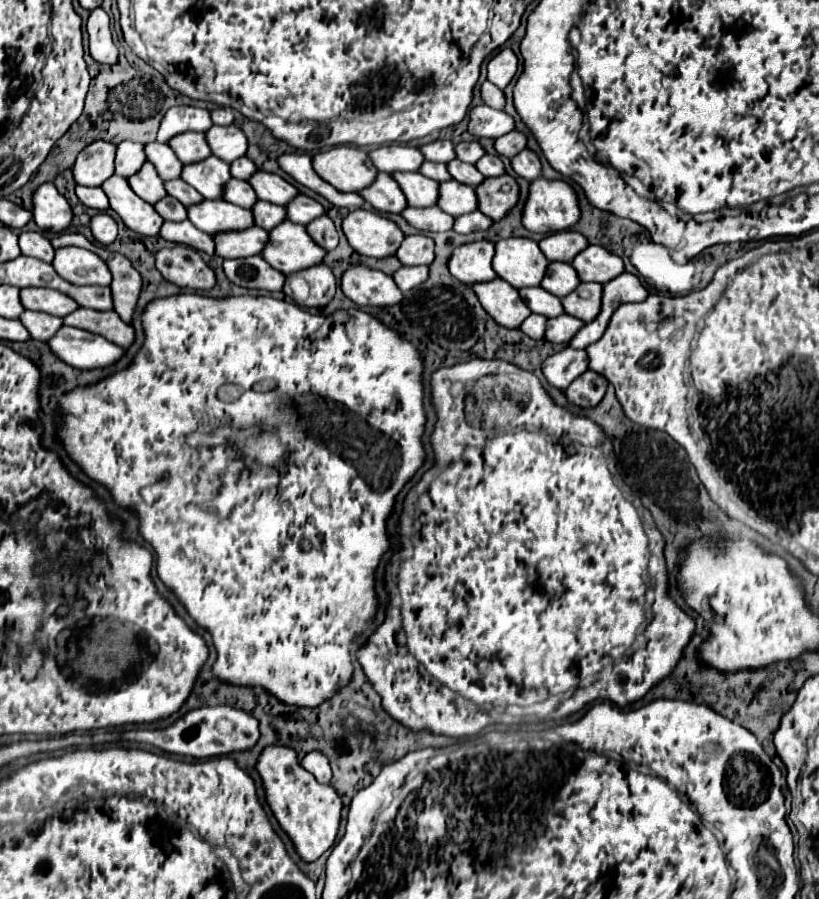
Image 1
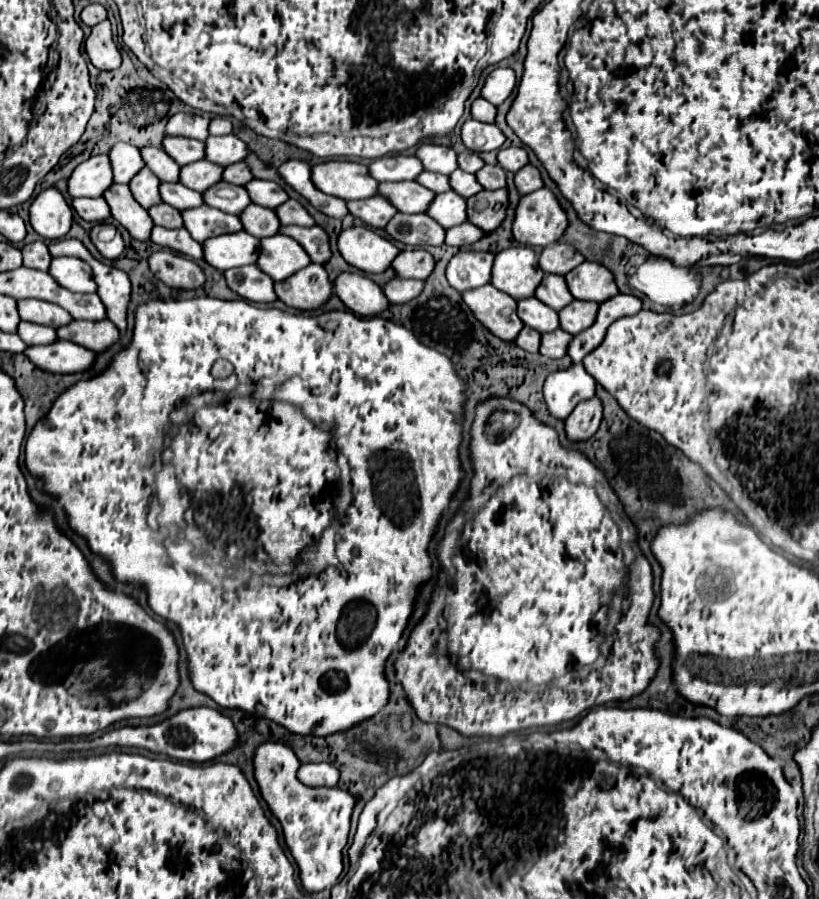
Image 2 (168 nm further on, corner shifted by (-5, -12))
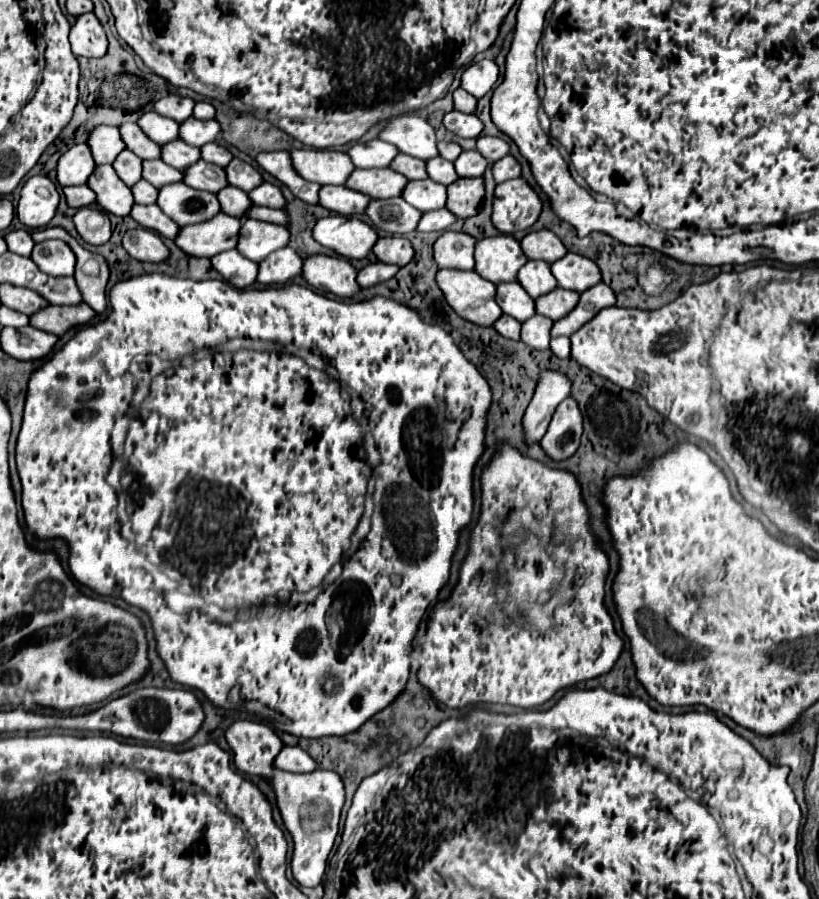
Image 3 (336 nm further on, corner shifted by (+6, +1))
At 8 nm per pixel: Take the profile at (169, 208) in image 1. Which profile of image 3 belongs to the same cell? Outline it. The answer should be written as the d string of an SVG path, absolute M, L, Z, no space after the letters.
M139 180L133 188L133 196L135 196L135 202L137 204L155 204L157 200L157 188L153 184L149 184L147 180Z

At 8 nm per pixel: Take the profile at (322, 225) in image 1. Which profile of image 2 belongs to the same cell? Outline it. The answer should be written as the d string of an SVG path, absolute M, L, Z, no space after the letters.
M290 225L290 227L282 227L280 233L294 237L306 249L306 253L310 255L310 259L314 263L324 265L326 261L330 261L330 257L332 257L330 237L328 237L328 233L320 225L314 225L314 227Z

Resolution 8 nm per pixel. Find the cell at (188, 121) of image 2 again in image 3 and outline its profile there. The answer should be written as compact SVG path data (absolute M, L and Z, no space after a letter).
M169 94L161 100L157 100L155 110L167 118L173 118L175 122L183 122L191 116L193 112L193 100L191 98L181 98L175 94Z

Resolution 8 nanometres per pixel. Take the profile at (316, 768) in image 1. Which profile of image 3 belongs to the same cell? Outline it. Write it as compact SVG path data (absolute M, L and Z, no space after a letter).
M283 746L283 750L273 760L273 768L287 772L313 772L317 766L313 758L299 746Z

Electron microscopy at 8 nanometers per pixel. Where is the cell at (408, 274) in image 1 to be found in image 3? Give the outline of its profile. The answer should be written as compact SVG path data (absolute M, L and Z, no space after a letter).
M373 262L373 264L367 264L365 268L361 268L357 272L357 282L359 282L361 288L369 288L369 286L375 286L379 282L385 282L385 280L393 278L397 274L397 270L399 270L399 266Z

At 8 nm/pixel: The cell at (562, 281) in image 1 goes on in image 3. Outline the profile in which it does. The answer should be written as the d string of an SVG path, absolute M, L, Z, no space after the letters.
M541 260L527 262L519 270L517 280L519 280L519 284L525 288L525 292L531 298L539 298L541 294L547 294L547 292L551 292L551 290L557 288L557 280L551 276L549 264L541 262Z

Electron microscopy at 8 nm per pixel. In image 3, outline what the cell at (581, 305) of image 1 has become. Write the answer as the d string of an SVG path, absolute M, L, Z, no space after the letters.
M555 288L553 292L539 296L535 300L535 312L541 316L551 318L553 322L567 316L569 310L575 308L575 304L579 302L579 294L573 290L563 290L563 288Z

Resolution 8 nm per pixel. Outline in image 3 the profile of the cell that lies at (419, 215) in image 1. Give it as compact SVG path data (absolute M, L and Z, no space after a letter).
M403 198L389 200L371 200L365 208L365 214L371 218L373 226L389 234L407 234L417 228L421 212L409 206Z

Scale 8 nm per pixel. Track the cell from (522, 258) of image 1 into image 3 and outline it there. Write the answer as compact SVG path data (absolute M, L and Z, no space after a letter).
M509 234L483 238L475 246L475 272L493 284L517 280L515 276L525 262L519 242Z

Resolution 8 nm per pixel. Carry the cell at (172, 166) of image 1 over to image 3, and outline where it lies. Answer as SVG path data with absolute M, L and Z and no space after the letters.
M121 124L119 130L121 130L121 138L125 146L133 150L133 154L137 154L143 160L159 158L159 146L153 140L149 140L137 124Z

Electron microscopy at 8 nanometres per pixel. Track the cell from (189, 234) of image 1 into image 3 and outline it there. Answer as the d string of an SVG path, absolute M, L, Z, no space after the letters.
M135 204L131 210L131 218L139 222L139 226L147 230L157 230L165 238L175 238L179 232L179 226L169 216L165 216L157 204L153 206Z

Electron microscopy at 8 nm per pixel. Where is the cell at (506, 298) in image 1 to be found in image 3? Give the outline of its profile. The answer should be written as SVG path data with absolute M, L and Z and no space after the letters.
M445 268L437 272L435 280L447 304L461 318L477 326L493 326L503 314L495 302L495 284L489 284L477 272Z

